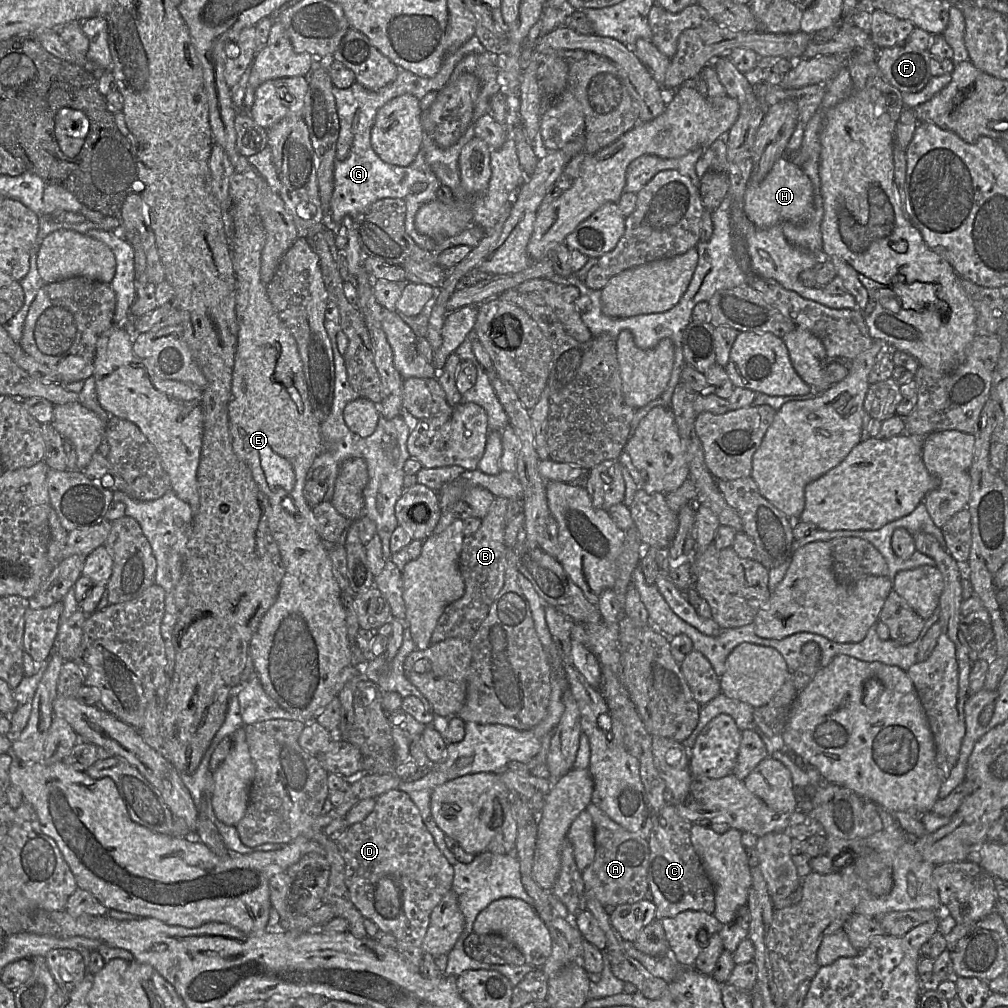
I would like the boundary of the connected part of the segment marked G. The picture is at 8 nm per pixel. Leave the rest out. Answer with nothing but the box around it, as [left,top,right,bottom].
[327,35,485,253]

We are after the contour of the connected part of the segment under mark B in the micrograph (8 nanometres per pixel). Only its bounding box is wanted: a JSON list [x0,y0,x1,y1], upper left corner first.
[431,497,507,644]

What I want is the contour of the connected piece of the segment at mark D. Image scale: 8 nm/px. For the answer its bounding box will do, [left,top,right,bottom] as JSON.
[336,790,453,973]

